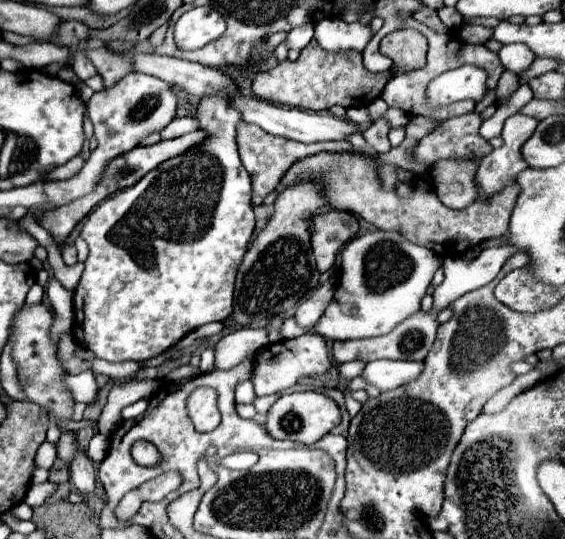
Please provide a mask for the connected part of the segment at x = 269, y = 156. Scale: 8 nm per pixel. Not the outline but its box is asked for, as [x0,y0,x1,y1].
[237,122,357,206]

